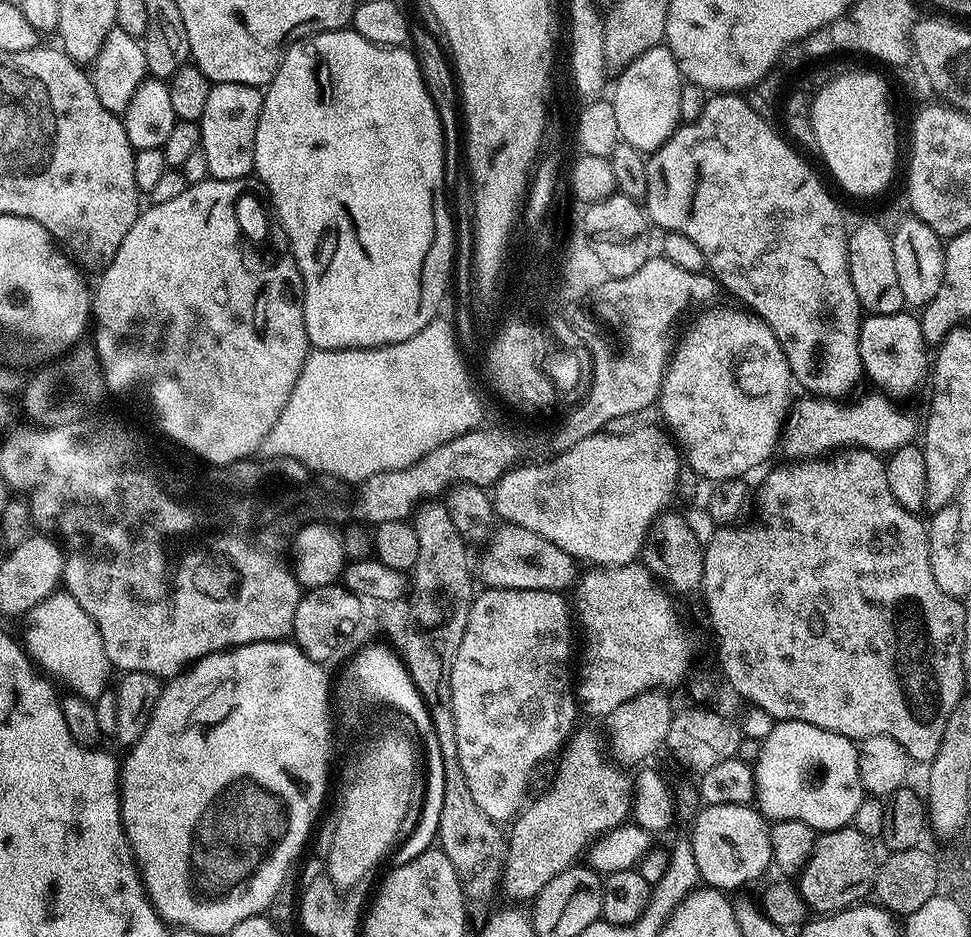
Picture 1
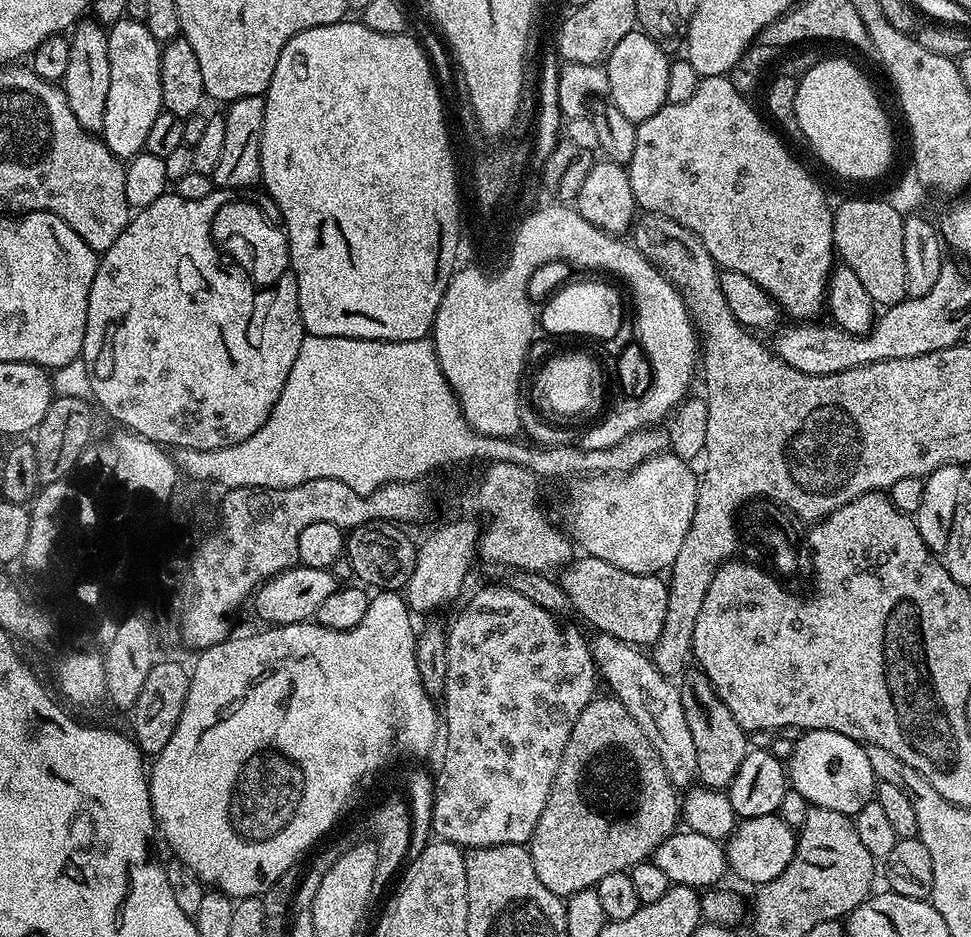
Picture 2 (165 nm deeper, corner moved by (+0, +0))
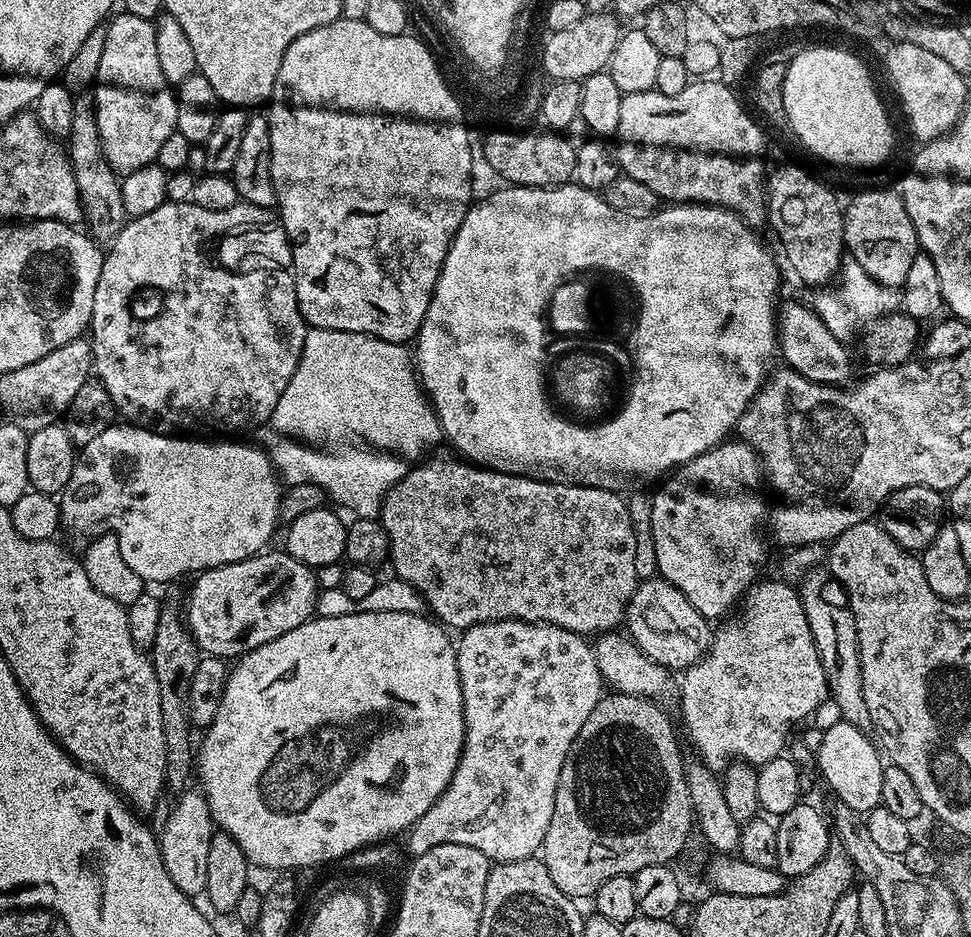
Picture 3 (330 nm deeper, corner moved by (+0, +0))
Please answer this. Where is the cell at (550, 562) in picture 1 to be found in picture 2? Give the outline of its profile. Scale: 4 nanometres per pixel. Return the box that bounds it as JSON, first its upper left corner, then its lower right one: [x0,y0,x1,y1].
[562,554,667,646]

